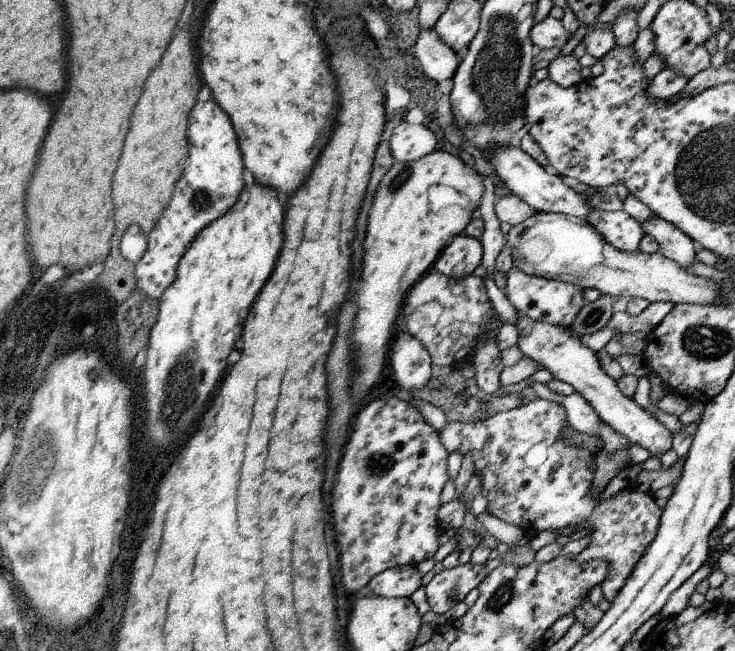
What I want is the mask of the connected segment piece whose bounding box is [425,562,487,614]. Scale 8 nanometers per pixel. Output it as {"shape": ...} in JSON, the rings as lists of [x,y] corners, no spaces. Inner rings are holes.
{"shape":[[[469,562],[465,566],[457,566],[453,570],[443,570],[435,574],[425,586],[425,598],[431,612],[443,614],[457,602],[463,602],[463,598],[473,588],[477,588],[485,576],[487,574],[483,566],[473,566]]]}

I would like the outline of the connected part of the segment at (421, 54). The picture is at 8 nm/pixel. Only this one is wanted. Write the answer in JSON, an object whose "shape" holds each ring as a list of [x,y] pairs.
{"shape":[[[435,30],[421,34],[415,40],[413,54],[419,60],[419,64],[425,72],[425,78],[435,80],[437,84],[441,80],[453,78],[455,70],[461,64],[461,56],[457,56],[457,52],[453,48],[449,48],[447,44],[441,42],[441,38],[437,36]]]}

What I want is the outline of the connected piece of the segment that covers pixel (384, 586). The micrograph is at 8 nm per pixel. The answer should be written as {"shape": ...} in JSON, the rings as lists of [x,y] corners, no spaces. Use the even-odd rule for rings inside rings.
{"shape":[[[399,566],[371,578],[365,590],[381,598],[409,598],[421,586],[421,578],[415,566]]]}

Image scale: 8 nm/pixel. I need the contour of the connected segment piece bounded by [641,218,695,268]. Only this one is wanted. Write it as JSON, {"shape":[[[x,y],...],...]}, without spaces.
{"shape":[[[649,218],[641,224],[643,236],[651,236],[655,244],[659,246],[659,254],[663,254],[667,260],[677,262],[681,268],[687,268],[695,260],[695,242],[683,234],[679,228],[675,228],[671,222],[661,218]]]}

